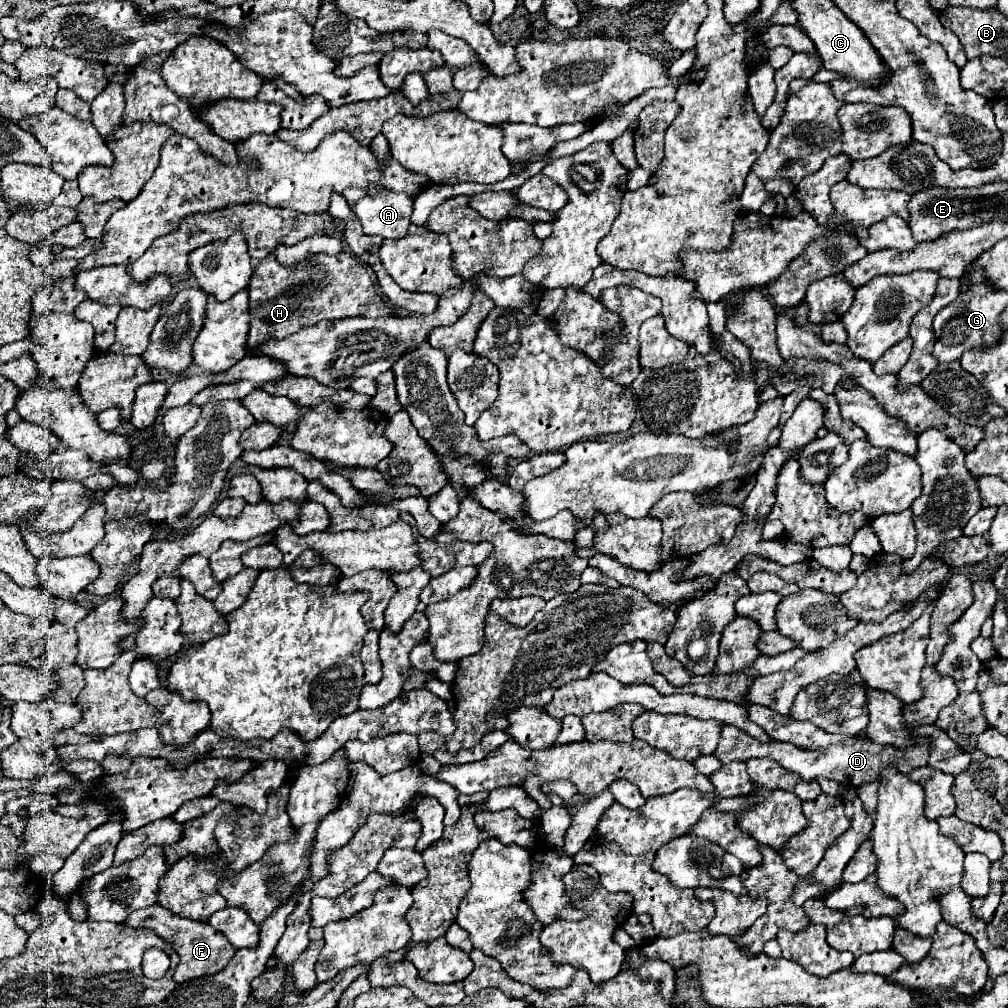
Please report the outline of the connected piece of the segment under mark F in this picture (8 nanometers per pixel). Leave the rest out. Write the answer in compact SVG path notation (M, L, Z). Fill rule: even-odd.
M157 904L149 906L149 908L135 910L133 914L129 914L125 924L131 928L153 930L159 938L163 938L165 942L169 942L173 946L173 950L179 954L179 964L173 974L173 980L177 984L205 976L205 974L213 974L217 970L223 970L229 964L229 958L233 958L233 954L237 950L235 946L229 944L229 940L221 932L213 930L207 922L193 922L189 918L177 918L177 916L169 914L169 910L165 910L163 906L157 906Z

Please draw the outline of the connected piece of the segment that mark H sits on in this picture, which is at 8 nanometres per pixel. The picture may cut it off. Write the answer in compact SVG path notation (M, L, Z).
M339 252L337 256L317 256L313 264L307 266L281 266L269 254L259 262L255 274L249 282L249 336L247 346L253 348L269 338L283 340L289 334L305 326L313 326L319 320L335 320L347 316L389 316L387 300L377 294L373 280L369 278L363 264L359 264L353 254Z

